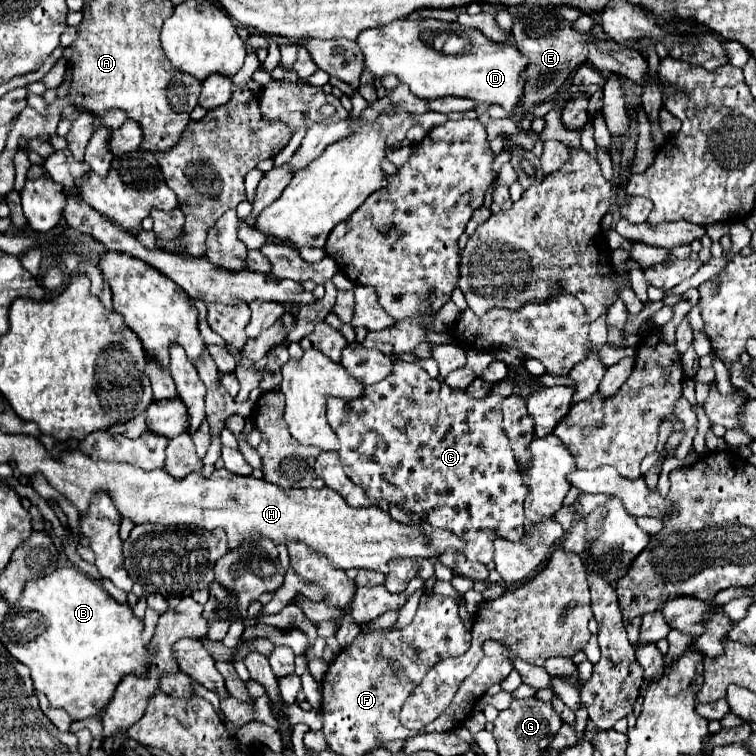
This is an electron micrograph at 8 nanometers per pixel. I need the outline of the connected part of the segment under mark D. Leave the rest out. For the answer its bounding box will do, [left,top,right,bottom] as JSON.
[357,19,527,113]

